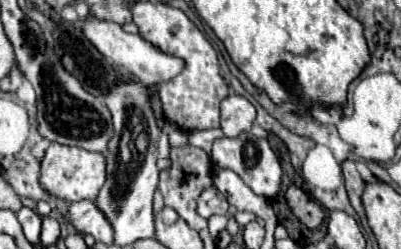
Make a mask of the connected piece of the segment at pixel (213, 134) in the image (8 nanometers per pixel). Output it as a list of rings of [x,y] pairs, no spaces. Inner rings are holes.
[[[195,130],[195,132],[189,136],[189,144],[205,150],[205,152],[211,156],[211,144],[213,144],[217,138],[221,138],[221,136],[223,136],[221,130]]]

